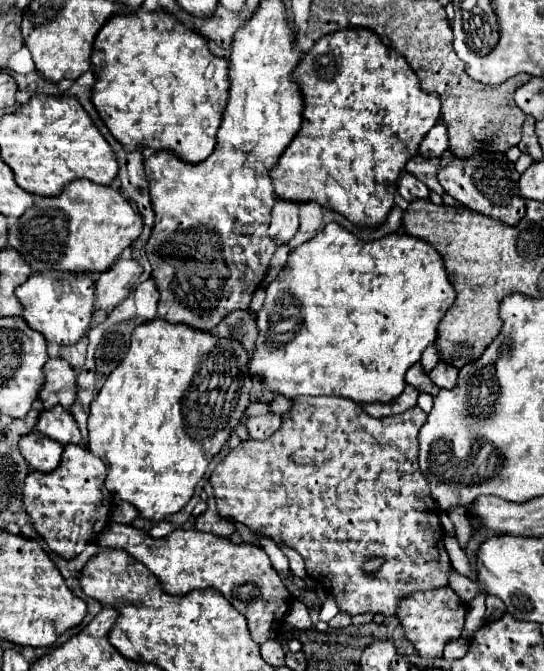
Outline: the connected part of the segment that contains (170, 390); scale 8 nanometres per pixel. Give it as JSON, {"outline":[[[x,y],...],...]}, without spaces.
{"outline":[[[160,317],[136,325],[126,357],[108,375],[90,405],[88,449],[108,467],[104,481],[108,491],[132,503],[142,517],[152,521],[180,511],[194,495],[194,487],[214,455],[228,443],[250,403],[252,377],[248,365],[250,353],[238,339],[224,339],[186,323],[168,323]]]}

